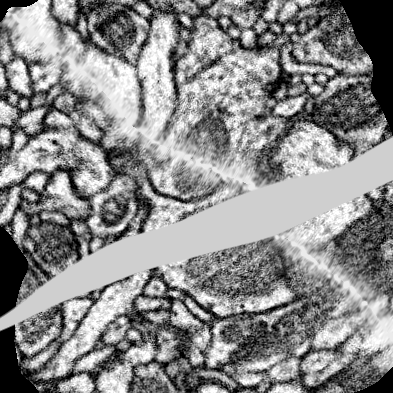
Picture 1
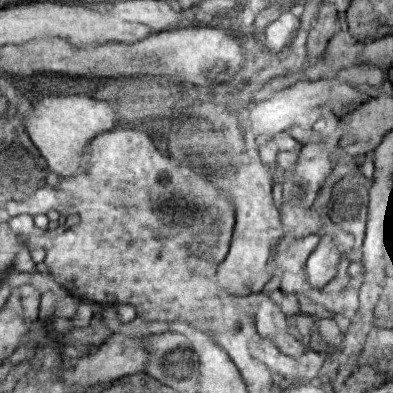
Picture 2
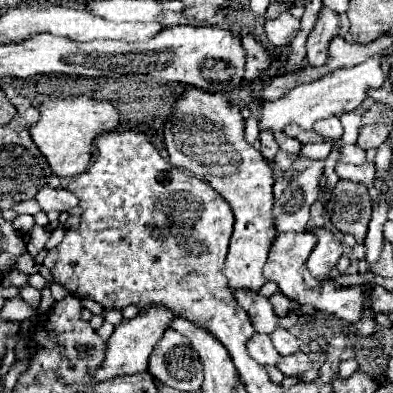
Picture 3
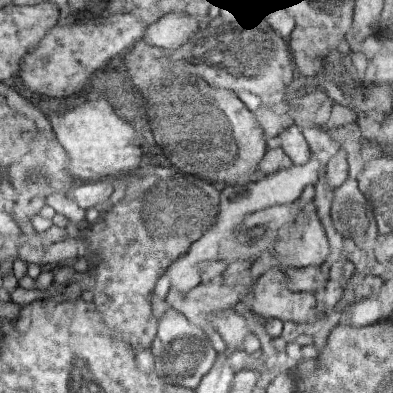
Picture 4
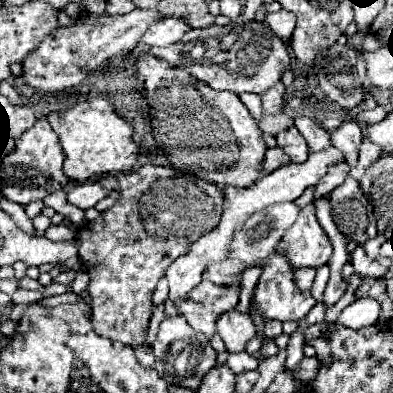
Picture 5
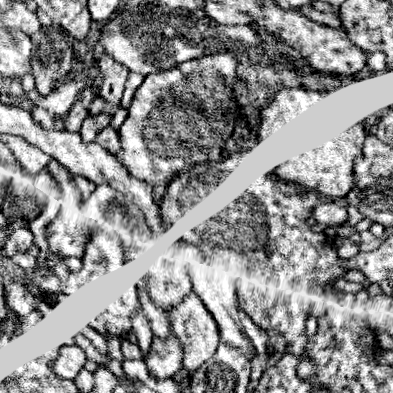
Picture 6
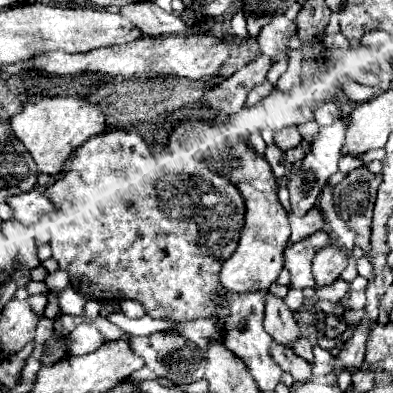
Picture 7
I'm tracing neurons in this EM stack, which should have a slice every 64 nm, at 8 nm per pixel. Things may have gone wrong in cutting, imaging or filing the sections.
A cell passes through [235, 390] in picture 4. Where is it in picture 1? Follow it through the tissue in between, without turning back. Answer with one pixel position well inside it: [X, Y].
[44, 77]

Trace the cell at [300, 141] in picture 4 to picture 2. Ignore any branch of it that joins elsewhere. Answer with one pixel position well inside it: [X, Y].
[286, 144]

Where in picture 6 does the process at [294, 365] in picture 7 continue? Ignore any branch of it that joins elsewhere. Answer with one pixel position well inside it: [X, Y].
[164, 360]

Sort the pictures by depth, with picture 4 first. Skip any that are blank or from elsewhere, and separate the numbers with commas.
4, 5, 6, 1, 3, 2, 7

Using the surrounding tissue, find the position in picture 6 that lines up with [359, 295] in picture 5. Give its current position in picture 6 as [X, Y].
[19, 280]

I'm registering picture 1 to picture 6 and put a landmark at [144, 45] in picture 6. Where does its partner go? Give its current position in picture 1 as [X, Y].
[232, 344]

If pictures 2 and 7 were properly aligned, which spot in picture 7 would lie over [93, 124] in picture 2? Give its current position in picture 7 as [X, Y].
[86, 127]

